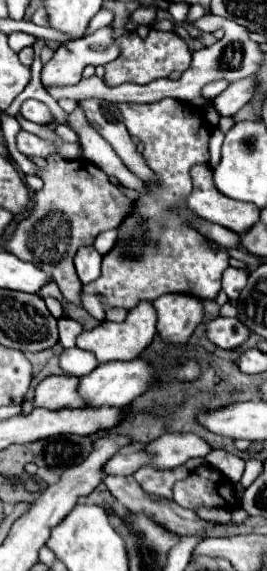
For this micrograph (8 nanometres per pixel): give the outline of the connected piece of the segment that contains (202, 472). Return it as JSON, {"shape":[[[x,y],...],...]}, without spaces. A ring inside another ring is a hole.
{"shape":[[[202,465],[172,487],[172,499],[186,509],[232,509],[236,505],[234,483],[216,467]]]}

